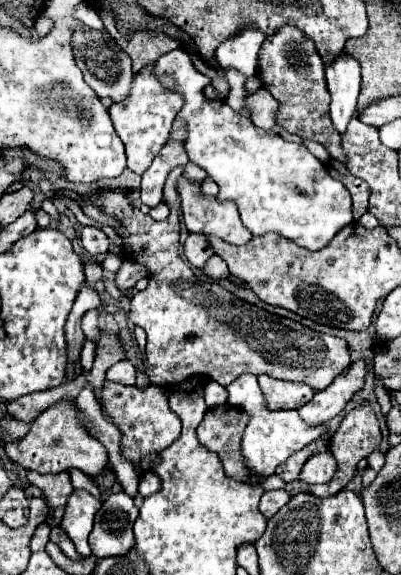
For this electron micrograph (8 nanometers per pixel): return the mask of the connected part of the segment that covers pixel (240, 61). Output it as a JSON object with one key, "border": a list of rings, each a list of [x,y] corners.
{"border":[[[248,26],[242,32],[234,34],[230,40],[224,40],[216,50],[216,58],[220,66],[238,68],[244,76],[252,78],[256,76],[256,58],[262,40],[264,34],[258,28]]]}

